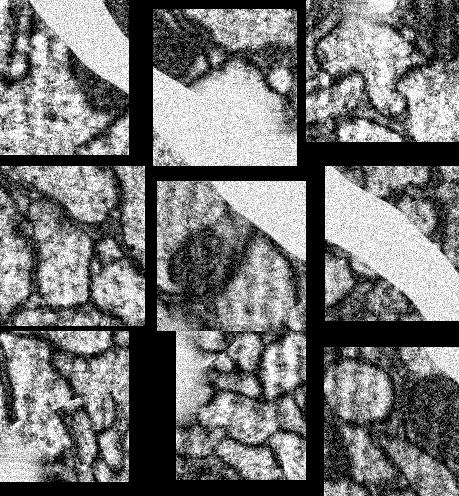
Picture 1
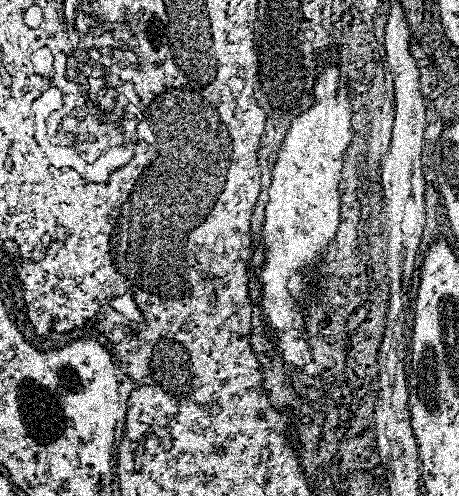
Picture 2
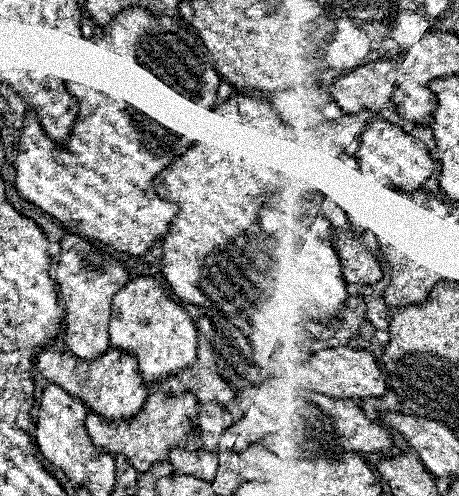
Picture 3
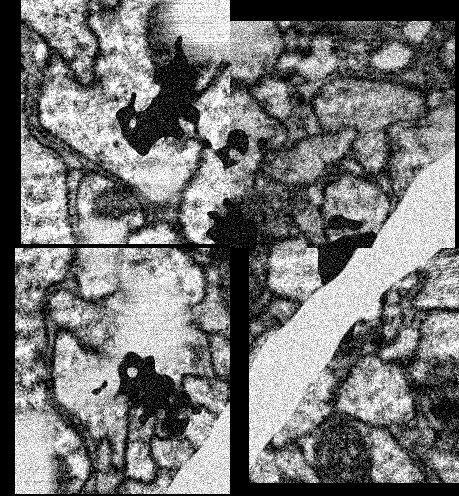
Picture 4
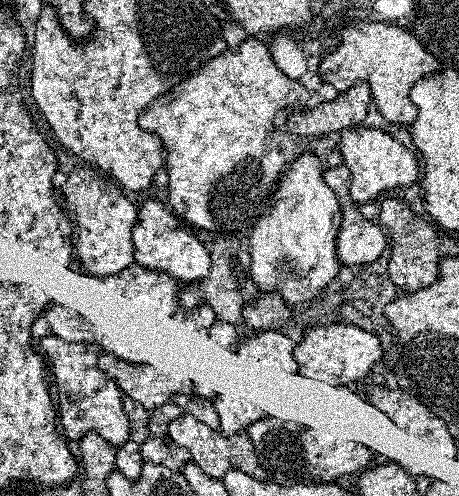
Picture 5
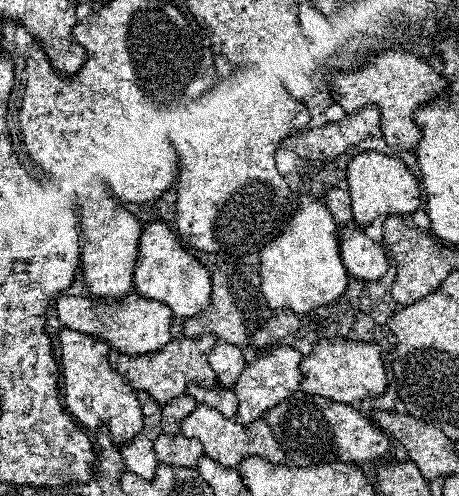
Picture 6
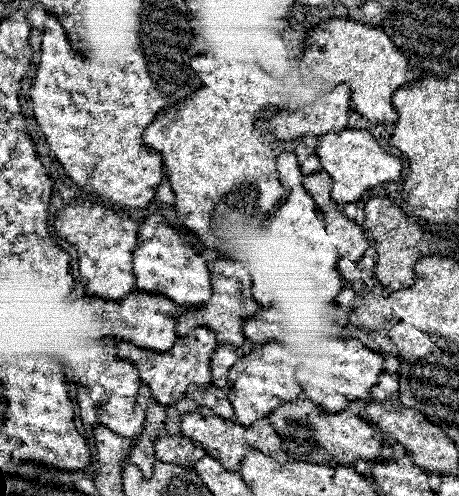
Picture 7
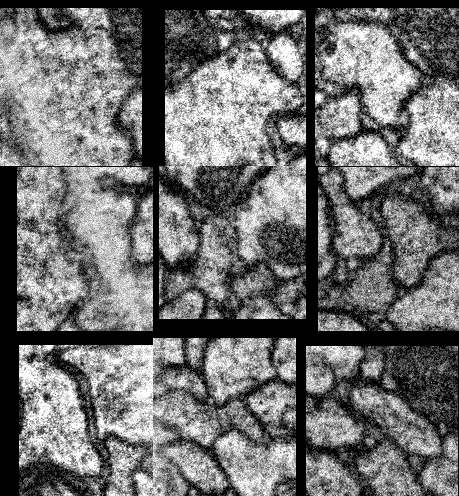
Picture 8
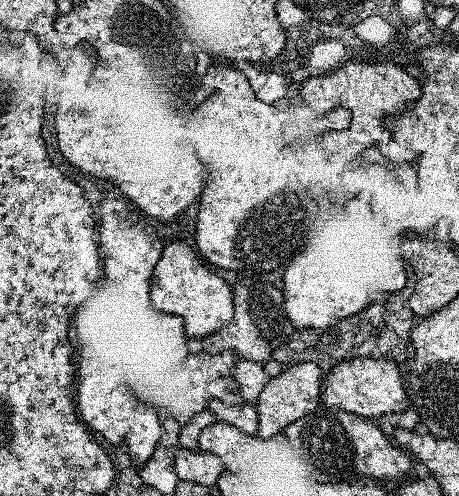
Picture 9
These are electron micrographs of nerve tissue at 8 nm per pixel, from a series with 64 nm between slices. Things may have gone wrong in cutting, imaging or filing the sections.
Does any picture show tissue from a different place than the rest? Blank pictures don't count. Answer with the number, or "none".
2

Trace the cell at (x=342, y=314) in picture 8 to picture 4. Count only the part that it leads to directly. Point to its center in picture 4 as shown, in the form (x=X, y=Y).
(x=379, y=393)

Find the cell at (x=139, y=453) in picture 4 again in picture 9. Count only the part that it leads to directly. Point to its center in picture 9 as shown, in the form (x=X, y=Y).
(x=160, y=475)

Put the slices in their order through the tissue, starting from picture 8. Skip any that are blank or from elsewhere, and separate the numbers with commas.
8, 7, 5, 1, 6, 9, 3, 4

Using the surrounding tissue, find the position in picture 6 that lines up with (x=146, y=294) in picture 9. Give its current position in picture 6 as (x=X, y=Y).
(x=127, y=282)

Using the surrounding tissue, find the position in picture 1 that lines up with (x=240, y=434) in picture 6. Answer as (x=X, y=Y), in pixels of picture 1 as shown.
(x=270, y=417)

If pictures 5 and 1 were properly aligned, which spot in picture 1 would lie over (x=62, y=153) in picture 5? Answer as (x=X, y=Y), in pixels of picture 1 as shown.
(x=15, y=189)

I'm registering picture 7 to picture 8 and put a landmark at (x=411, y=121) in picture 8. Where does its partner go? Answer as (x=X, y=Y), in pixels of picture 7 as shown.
(x=397, y=113)

